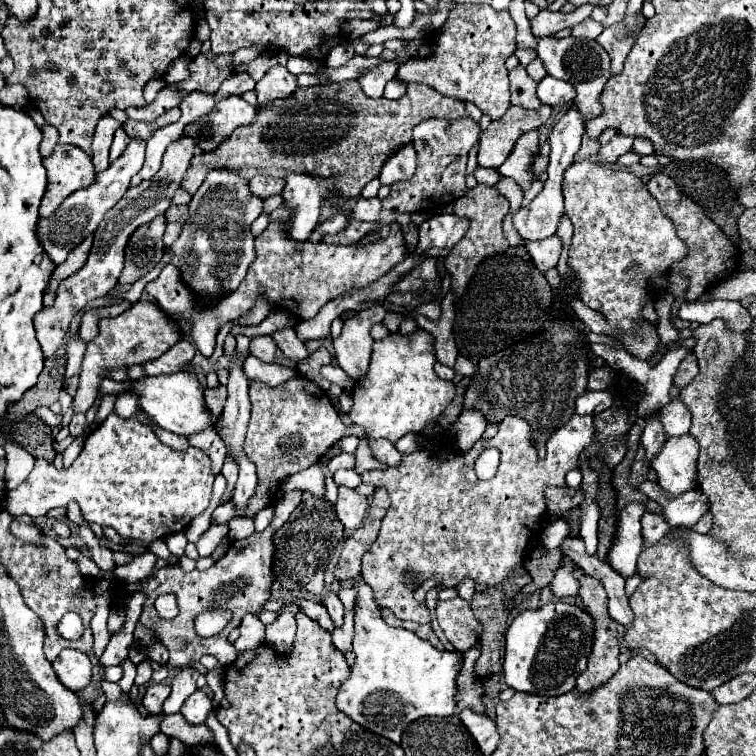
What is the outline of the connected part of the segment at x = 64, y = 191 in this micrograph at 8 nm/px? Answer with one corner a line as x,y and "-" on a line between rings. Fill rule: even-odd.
55,146
53,154
43,160
43,166
47,170
47,192
43,196
39,214
43,218
51,218
59,204
67,196
71,196
75,190
87,188
95,184
95,170
89,154
83,154
83,150
75,150
77,146

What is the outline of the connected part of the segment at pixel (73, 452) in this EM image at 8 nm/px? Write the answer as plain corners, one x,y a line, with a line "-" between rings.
75,438
73,444
69,444
69,446
63,450
63,462
65,462
65,468
79,456
81,448
83,448
83,440
81,440
81,438

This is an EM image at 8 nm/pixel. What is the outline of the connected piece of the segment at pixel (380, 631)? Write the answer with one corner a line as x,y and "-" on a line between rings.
359,574
349,582
357,592
353,636
355,664
351,668
351,676
341,684
337,708
359,722
363,728
399,744
401,734
409,722
423,716
455,714
459,692
457,666
463,662
463,654
435,650
429,642
421,640
405,628
391,628
379,616
371,586
367,586
363,576

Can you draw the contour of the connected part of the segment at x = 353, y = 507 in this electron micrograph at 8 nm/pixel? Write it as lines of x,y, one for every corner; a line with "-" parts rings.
339,486
339,500
335,504
335,510
337,510
337,516
339,520
343,522
345,530
357,530
367,514
367,508
369,508
369,502
365,496
349,496
349,488
345,486

